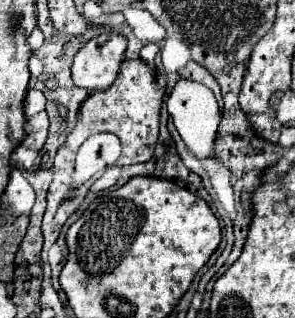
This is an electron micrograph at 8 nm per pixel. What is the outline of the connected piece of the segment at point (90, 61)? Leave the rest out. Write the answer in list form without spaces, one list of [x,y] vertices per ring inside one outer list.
[[[106,32],[88,40],[74,56],[74,84],[90,92],[108,90],[118,76],[124,50],[126,38],[118,32]]]

